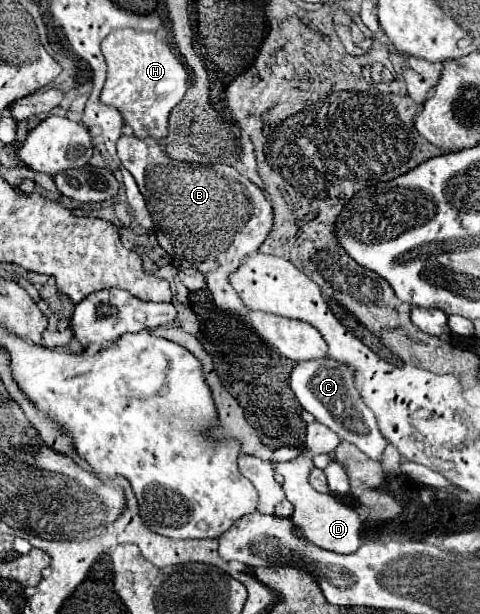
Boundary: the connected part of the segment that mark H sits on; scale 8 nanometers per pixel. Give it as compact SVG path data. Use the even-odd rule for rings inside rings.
M116 29L102 41L102 53L108 65L108 77L102 89L102 103L120 111L124 123L132 129L134 137L166 137L168 115L180 103L188 89L188 73L182 61L172 53L166 41L158 39L152 31Z

